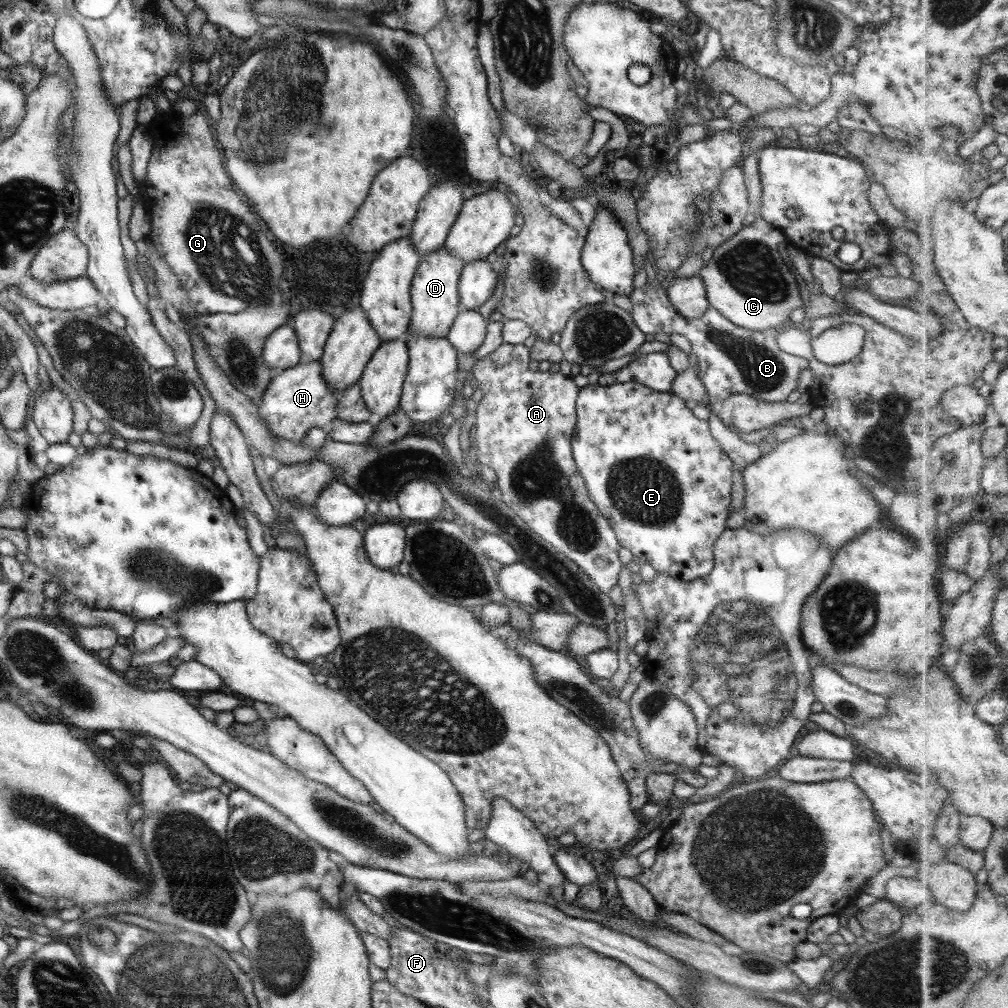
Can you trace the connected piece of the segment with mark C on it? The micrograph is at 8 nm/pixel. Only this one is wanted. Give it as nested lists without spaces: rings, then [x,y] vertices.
[[[752,149],[751,154],[743,160],[742,168],[749,213],[755,216],[756,220],[749,226],[742,226],[737,234],[716,246],[710,260],[701,267],[698,274],[699,279],[703,281],[705,296],[711,308],[731,324],[761,333],[763,330],[776,330],[779,324],[788,320],[793,308],[803,306],[797,282],[777,251],[779,242],[786,241],[786,238],[757,217],[761,206],[759,154],[759,149]]]

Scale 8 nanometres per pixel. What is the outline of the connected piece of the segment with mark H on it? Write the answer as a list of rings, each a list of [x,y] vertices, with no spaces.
[[[307,362],[283,369],[281,374],[272,377],[263,391],[263,398],[255,406],[259,418],[265,420],[265,426],[271,434],[299,444],[309,428],[330,432],[331,422],[337,416],[337,401],[338,393],[321,378],[320,363]]]

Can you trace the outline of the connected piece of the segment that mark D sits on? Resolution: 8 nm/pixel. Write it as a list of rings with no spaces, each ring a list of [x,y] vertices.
[[[439,246],[437,250],[429,252],[427,256],[421,256],[419,264],[415,269],[410,286],[410,304],[412,313],[407,332],[403,337],[403,342],[407,341],[407,336],[423,336],[423,338],[443,338],[451,326],[451,322],[460,310],[457,309],[459,304],[458,282],[463,268],[463,260],[451,256],[445,246]]]

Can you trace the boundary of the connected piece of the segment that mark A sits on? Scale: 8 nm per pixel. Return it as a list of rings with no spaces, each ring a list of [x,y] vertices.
[[[501,343],[491,354],[486,358],[481,358],[481,361],[475,362],[473,367],[468,372],[468,377],[473,380],[473,383],[477,384],[477,388],[483,393],[479,400],[479,404],[475,411],[475,426],[471,430],[469,442],[473,444],[476,450],[477,462],[480,465],[485,465],[491,468],[495,473],[495,480],[497,480],[497,496],[503,501],[512,511],[517,515],[527,528],[532,533],[540,536],[545,542],[553,546],[555,550],[558,550],[560,554],[563,554],[568,560],[571,560],[595,586],[600,592],[605,595],[611,590],[613,585],[617,584],[618,573],[620,572],[622,565],[618,560],[617,550],[619,543],[611,526],[607,522],[607,519],[599,512],[598,508],[591,502],[588,497],[587,489],[585,488],[583,477],[577,472],[572,454],[571,454],[571,437],[576,423],[576,412],[574,410],[574,404],[578,393],[578,387],[573,383],[570,377],[562,375],[559,371],[554,374],[549,372],[531,372],[528,368],[530,357],[528,356],[528,348],[521,344],[507,344]]]

